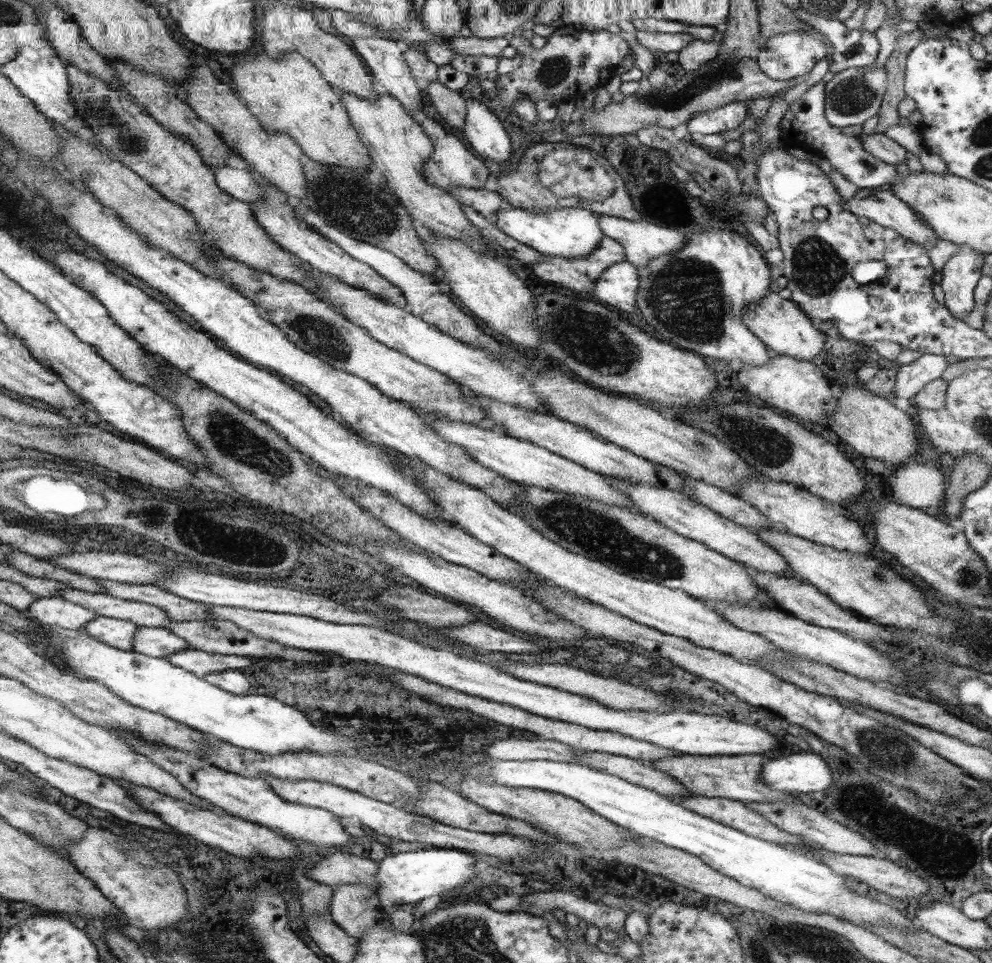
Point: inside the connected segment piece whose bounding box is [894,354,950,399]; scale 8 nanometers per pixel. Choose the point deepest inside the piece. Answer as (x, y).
(910, 378)

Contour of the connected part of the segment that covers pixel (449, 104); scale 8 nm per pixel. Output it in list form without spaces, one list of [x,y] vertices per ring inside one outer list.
[[[438,80],[430,83],[426,87],[428,96],[436,111],[442,115],[450,126],[454,126],[456,130],[463,133],[466,118],[466,100],[462,98],[460,93],[454,92],[440,84]]]

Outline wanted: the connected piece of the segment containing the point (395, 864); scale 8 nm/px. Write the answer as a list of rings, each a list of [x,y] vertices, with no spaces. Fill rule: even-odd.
[[[431,847],[430,850],[418,850],[418,852],[398,852],[388,854],[386,858],[377,862],[377,886],[375,896],[382,905],[392,904],[409,907],[409,902],[420,902],[429,899],[430,896],[444,894],[456,886],[466,884],[474,874],[474,856],[460,849],[448,849],[443,847]]]

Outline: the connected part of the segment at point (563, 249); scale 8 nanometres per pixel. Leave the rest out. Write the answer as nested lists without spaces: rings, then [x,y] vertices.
[[[502,206],[494,217],[486,217],[496,223],[508,236],[518,239],[522,244],[547,254],[562,258],[581,258],[597,250],[605,233],[598,223],[598,217],[582,208],[558,209],[546,214],[532,213],[525,209]]]

